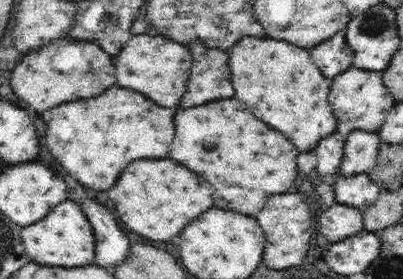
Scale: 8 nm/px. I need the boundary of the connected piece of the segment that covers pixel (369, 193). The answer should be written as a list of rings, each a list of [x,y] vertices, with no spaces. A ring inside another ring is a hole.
[[[368,172],[349,177],[339,173],[333,189],[337,203],[353,206],[360,210],[373,205],[381,190],[369,177]]]

